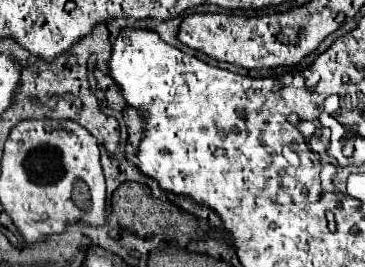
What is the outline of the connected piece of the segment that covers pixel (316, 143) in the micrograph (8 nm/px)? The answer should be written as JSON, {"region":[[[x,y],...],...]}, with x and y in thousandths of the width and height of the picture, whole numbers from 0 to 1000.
{"region":[[[901,479],[888,483],[888,521],[866,502],[858,502],[847,524],[847,543],[852,547],[852,569],[871,577],[885,588],[885,558],[896,554],[904,539],[907,487]]]}

